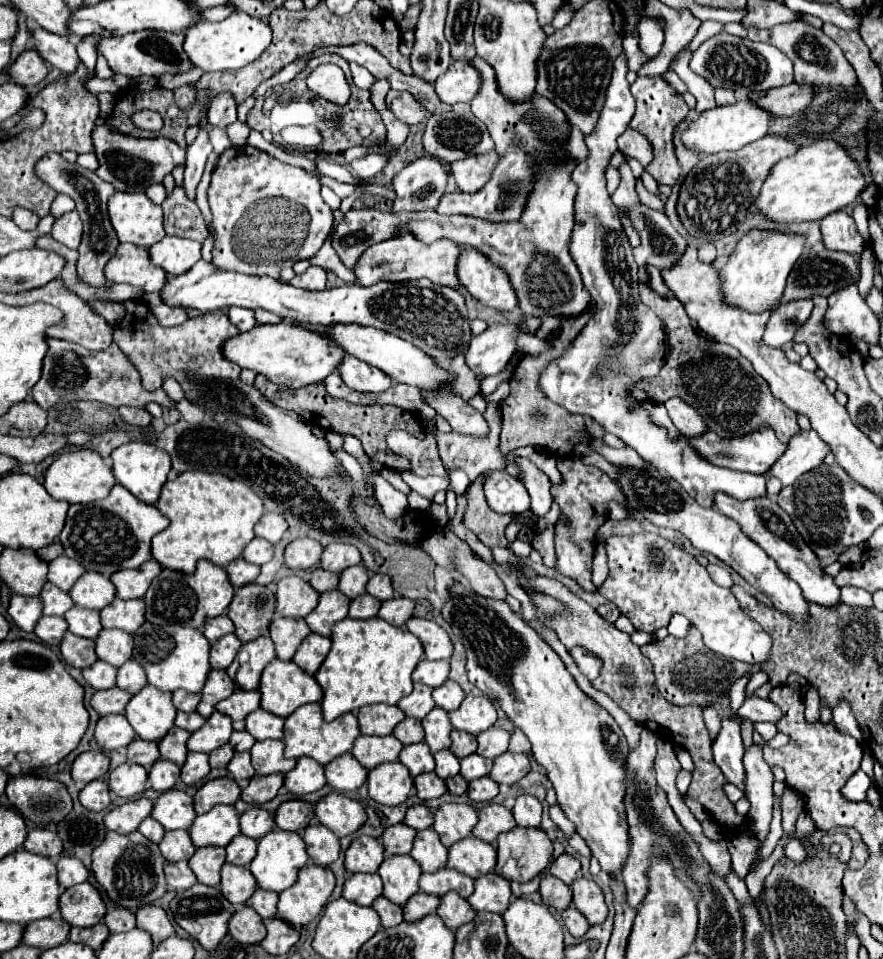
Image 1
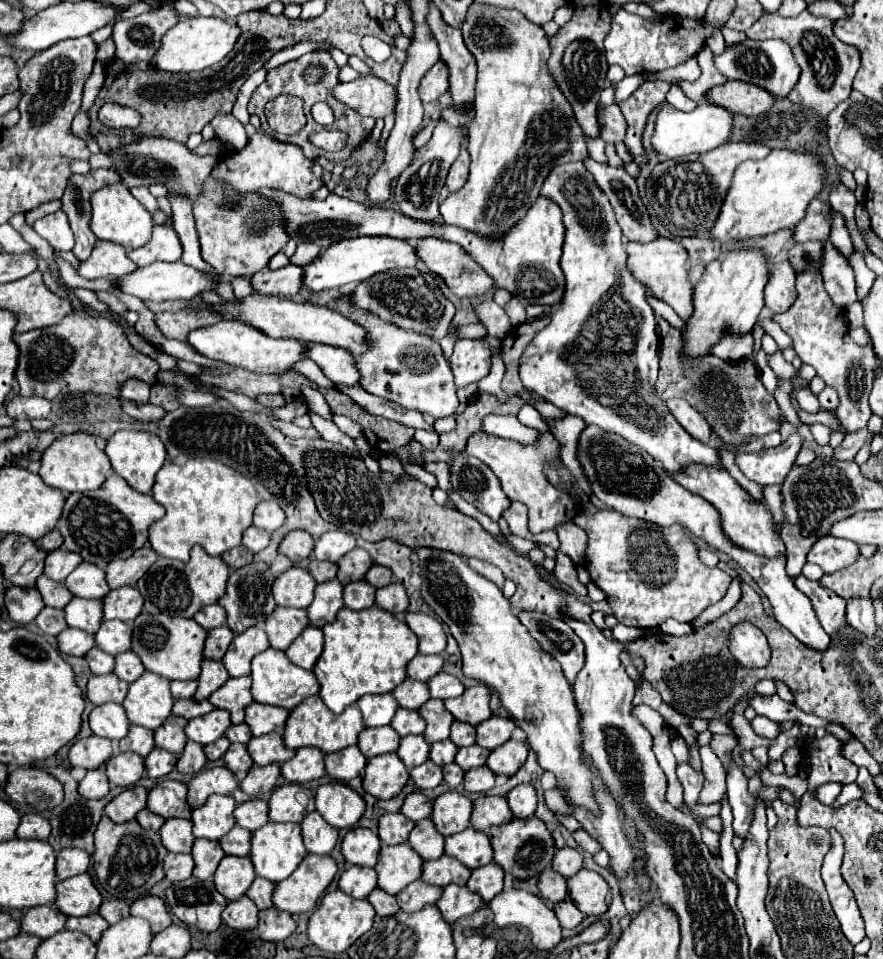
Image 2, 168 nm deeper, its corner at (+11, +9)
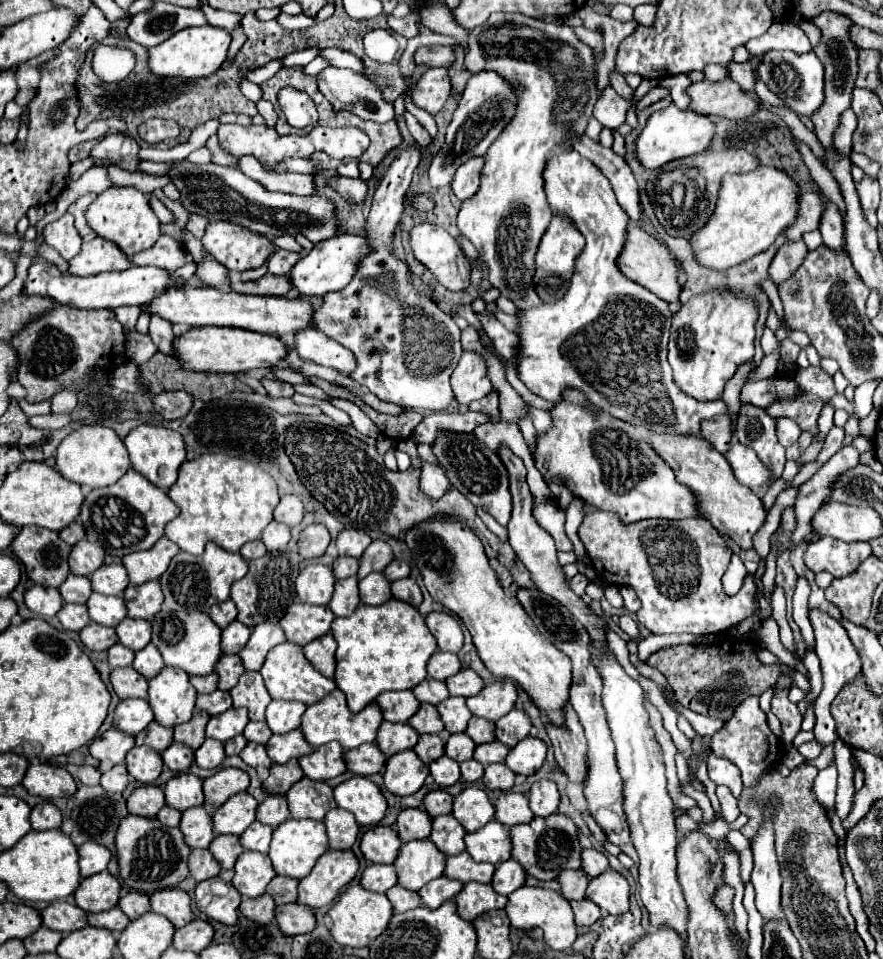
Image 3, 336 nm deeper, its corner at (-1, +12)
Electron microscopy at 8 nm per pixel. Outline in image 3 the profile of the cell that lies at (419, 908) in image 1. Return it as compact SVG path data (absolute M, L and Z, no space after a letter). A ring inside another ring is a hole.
M445 876L437 878L437 880L431 880L427 882L421 890L419 890L419 896L423 900L423 904L427 908L439 908L443 902L447 900L453 900L459 892L461 892L463 884L457 882L457 880L449 880Z

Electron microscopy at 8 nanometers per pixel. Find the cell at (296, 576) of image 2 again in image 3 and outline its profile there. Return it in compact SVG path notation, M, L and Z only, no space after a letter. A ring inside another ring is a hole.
M325 564L305 566L295 580L295 592L299 602L327 606L333 594L333 582L335 576L331 572L331 566Z

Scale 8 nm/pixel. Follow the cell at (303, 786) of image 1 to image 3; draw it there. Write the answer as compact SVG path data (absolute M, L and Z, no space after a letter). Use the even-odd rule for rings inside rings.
M337 742L323 744L313 754L299 758L299 766L311 780L329 780L347 770L343 762L343 748Z

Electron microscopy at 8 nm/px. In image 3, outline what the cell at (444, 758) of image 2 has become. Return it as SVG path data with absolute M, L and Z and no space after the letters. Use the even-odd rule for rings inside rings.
M451 734L447 744L445 744L445 754L449 758L453 758L455 762L463 762L463 760L469 760L473 756L473 750L475 750L475 742L465 734Z

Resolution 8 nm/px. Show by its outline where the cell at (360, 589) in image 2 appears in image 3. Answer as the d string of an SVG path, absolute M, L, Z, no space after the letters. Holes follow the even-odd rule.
M373 572L365 576L363 580L359 580L359 596L361 596L361 602L369 606L379 606L387 602L391 598L387 578L383 578L381 572Z

